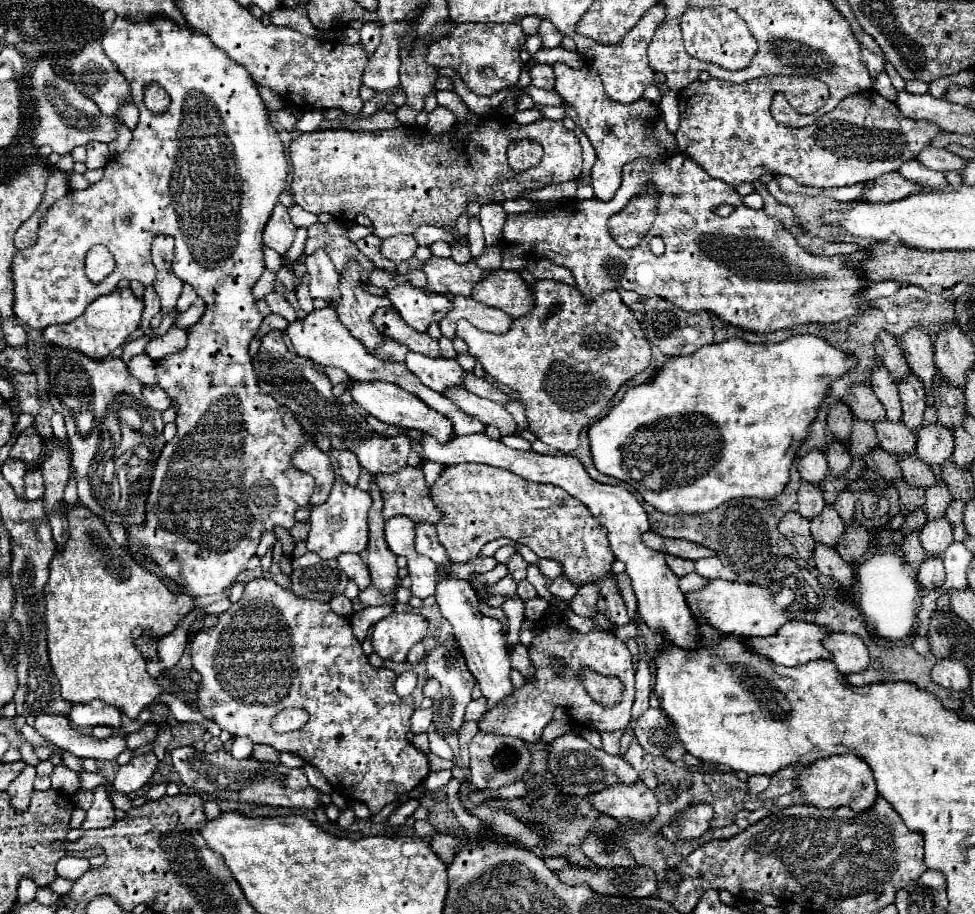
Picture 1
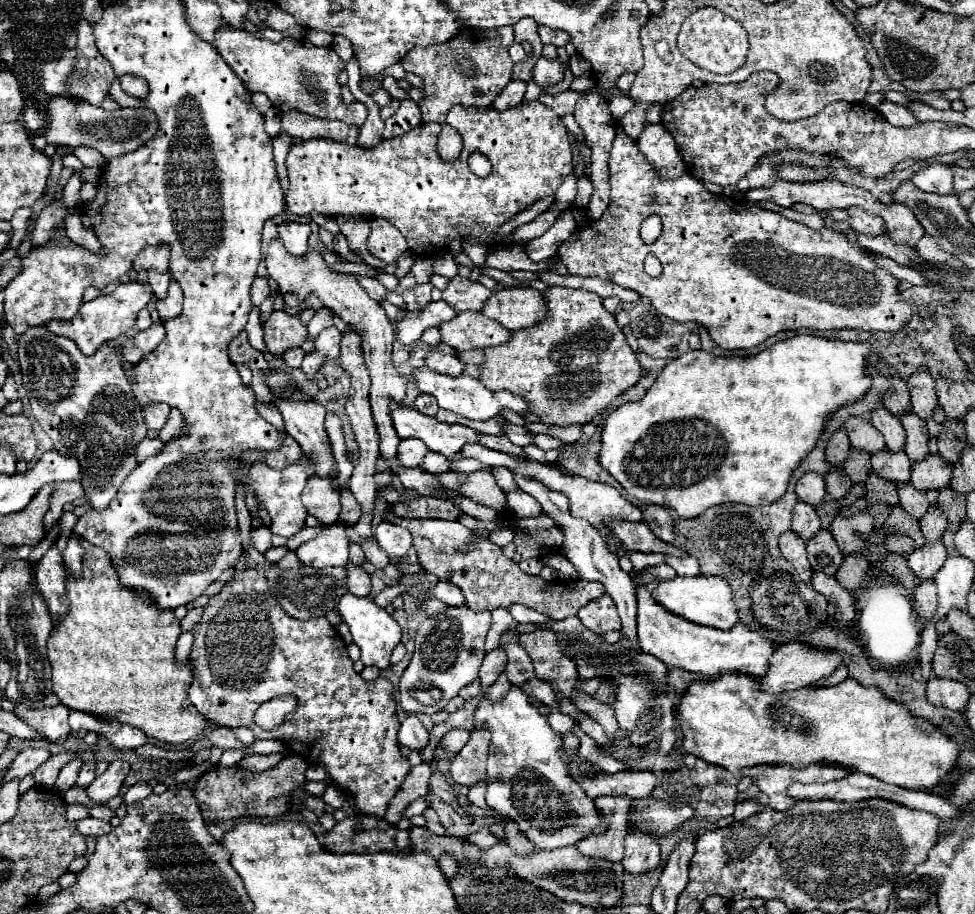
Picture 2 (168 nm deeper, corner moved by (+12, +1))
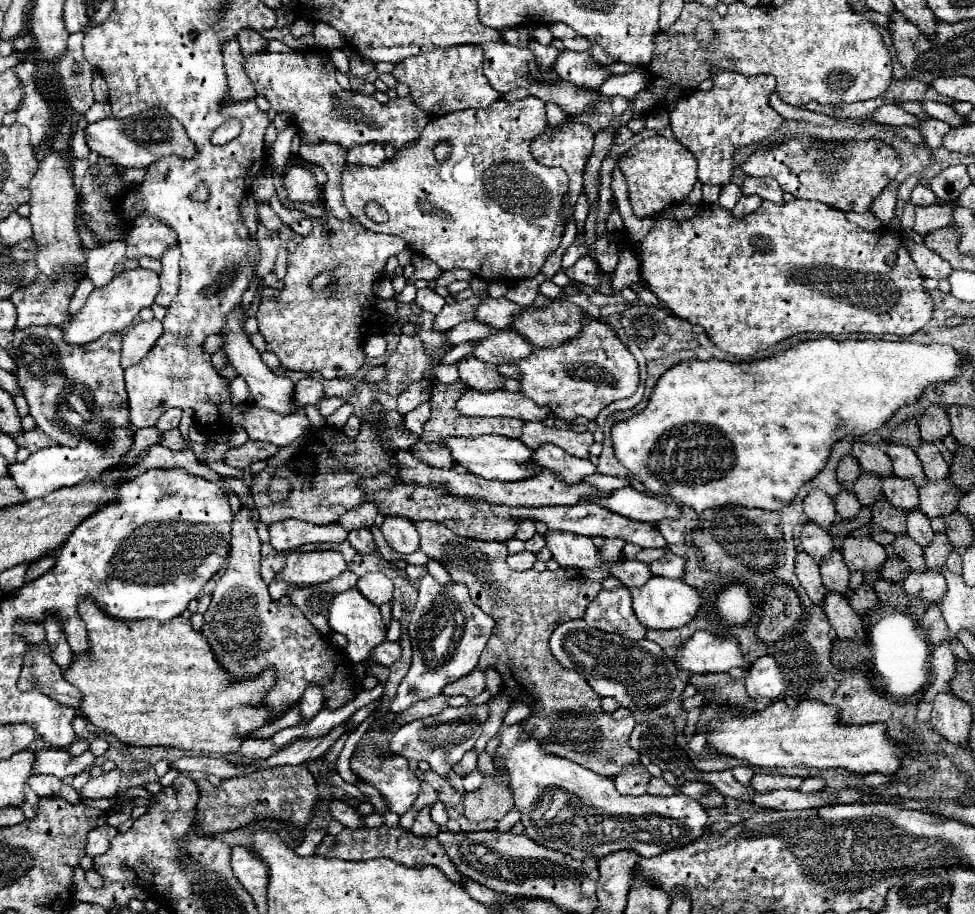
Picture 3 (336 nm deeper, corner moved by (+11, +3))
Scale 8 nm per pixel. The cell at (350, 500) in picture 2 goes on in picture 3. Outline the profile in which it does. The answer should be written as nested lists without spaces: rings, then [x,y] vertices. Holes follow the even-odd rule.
[[[361,528],[361,530],[351,530],[349,532],[349,542],[355,550],[359,552],[373,552],[375,548],[375,542],[373,542],[373,536],[369,530]]]

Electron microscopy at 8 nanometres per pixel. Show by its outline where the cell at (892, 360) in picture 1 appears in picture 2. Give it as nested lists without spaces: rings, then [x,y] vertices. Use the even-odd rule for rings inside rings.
[[[898,376],[892,378],[892,386],[894,386],[894,392],[886,394],[884,396],[884,406],[888,408],[888,412],[892,412],[894,416],[902,416],[906,412],[912,410],[910,406],[910,394],[908,394],[908,388],[906,388],[906,382],[900,380]]]

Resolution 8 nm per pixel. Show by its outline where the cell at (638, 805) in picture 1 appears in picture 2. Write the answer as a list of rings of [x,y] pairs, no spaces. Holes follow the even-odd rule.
[[[630,828],[624,846],[626,854],[622,866],[626,872],[638,876],[638,874],[648,874],[660,866],[660,848],[650,834]]]

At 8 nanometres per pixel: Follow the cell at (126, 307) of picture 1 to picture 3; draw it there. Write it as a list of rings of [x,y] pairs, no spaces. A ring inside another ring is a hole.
[[[135,268],[125,270],[119,276],[115,276],[107,286],[95,288],[87,300],[87,306],[83,306],[75,316],[71,316],[69,324],[63,328],[63,338],[69,344],[85,346],[89,342],[95,342],[105,332],[123,332],[131,326],[135,316],[141,308],[151,306],[155,302],[155,296],[159,294],[159,276],[153,270]]]

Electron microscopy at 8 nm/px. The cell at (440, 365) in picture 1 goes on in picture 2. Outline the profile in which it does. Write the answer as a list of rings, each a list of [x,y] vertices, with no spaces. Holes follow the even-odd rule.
[[[420,368],[416,372],[416,386],[424,392],[430,394],[438,400],[438,406],[444,410],[450,410],[462,418],[470,418],[470,420],[488,420],[492,416],[496,416],[502,410],[510,410],[514,414],[532,414],[530,406],[524,402],[524,398],[518,398],[510,392],[494,392],[488,390],[480,380],[464,374],[460,378],[452,378],[446,374],[436,374],[428,368]]]

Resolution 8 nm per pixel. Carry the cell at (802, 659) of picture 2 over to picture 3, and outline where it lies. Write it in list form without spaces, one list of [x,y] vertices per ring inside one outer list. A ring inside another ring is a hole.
[[[773,656],[757,658],[747,672],[747,694],[751,698],[769,698],[775,700],[785,692],[785,678],[781,676],[781,668],[777,666]]]

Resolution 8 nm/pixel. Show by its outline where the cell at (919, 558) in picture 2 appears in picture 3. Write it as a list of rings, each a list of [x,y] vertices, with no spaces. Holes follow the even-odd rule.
[[[923,570],[923,572],[909,572],[903,580],[905,592],[925,600],[925,602],[939,602],[945,594],[945,576],[941,570]]]

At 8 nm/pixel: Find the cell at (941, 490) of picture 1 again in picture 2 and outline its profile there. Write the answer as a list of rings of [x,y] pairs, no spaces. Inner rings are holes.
[[[930,506],[926,516],[920,520],[920,530],[926,542],[938,542],[942,540],[942,534],[946,532],[946,516],[938,506]]]

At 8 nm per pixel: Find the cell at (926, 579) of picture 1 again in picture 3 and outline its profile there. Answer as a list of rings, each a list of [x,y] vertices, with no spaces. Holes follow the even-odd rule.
[[[939,604],[927,606],[927,610],[921,618],[921,626],[927,632],[927,638],[929,638],[931,644],[941,644],[943,640],[947,640],[947,624],[941,616],[941,606]]]

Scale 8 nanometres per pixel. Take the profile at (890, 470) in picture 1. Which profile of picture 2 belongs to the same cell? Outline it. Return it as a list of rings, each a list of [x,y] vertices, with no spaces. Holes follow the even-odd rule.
[[[872,472],[866,480],[866,500],[870,504],[886,504],[888,508],[898,506],[898,488]]]

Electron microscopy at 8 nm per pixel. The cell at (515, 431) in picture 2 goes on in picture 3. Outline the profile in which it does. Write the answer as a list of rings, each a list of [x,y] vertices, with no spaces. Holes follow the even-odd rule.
[[[541,444],[539,448],[533,450],[533,456],[535,462],[541,462],[541,466],[545,466],[547,470],[557,472],[569,484],[581,482],[585,476],[597,472],[595,464],[591,464],[589,460],[575,458],[555,444]]]

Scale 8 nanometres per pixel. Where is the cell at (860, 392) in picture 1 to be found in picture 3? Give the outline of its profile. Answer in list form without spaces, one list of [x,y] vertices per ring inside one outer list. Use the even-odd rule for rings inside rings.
[[[853,442],[853,456],[859,460],[859,464],[865,472],[873,472],[873,474],[879,474],[879,476],[893,474],[889,456],[877,444]]]

